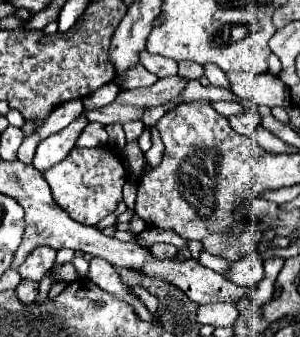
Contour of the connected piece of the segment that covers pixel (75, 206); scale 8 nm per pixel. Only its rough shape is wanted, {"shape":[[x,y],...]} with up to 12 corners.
{"shape":[[75,147],[43,171],[57,205],[97,225],[127,169],[109,147]]}

